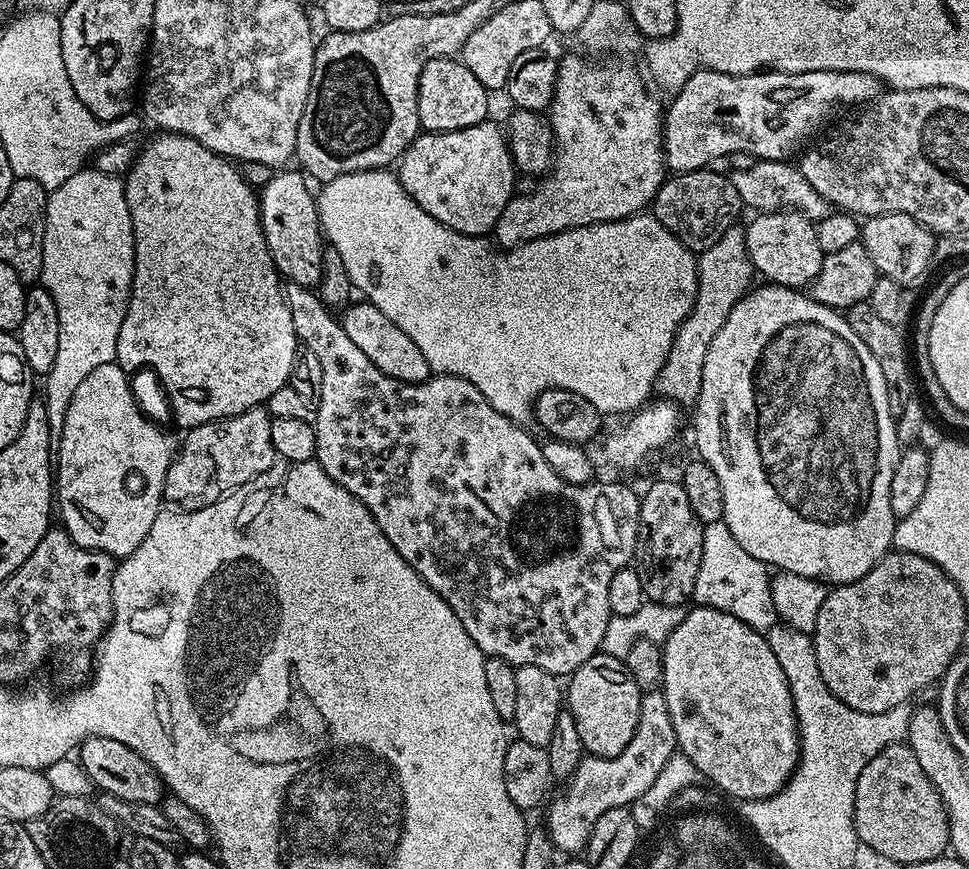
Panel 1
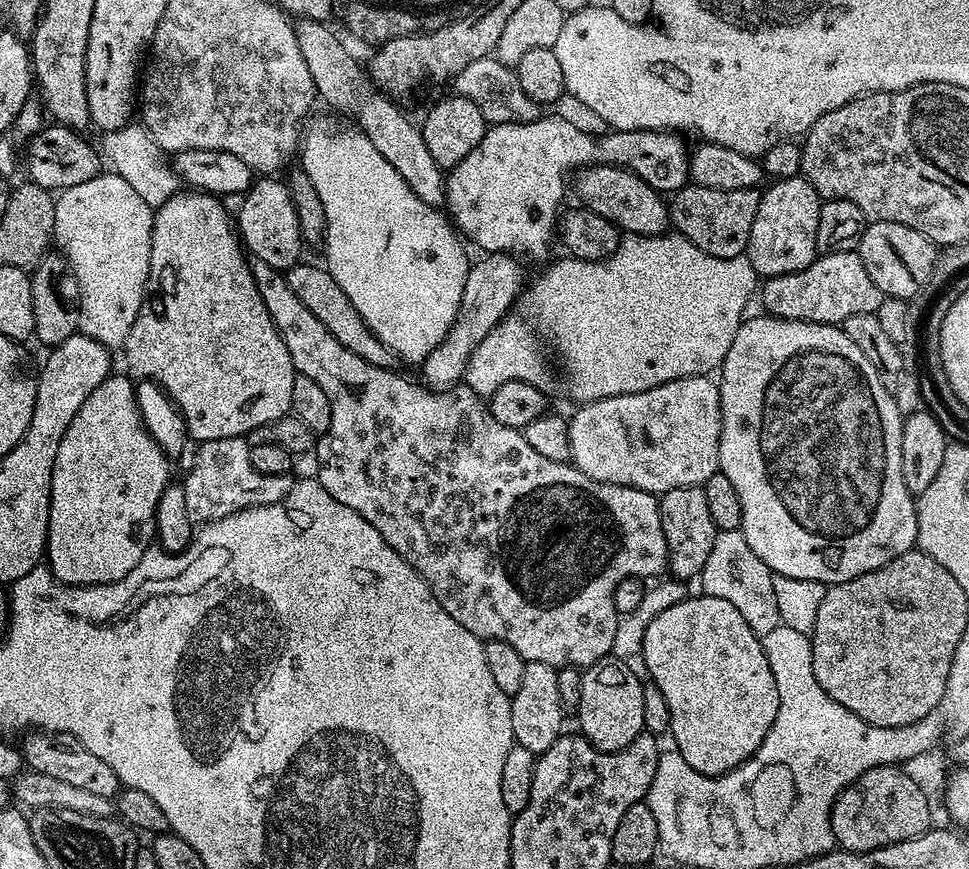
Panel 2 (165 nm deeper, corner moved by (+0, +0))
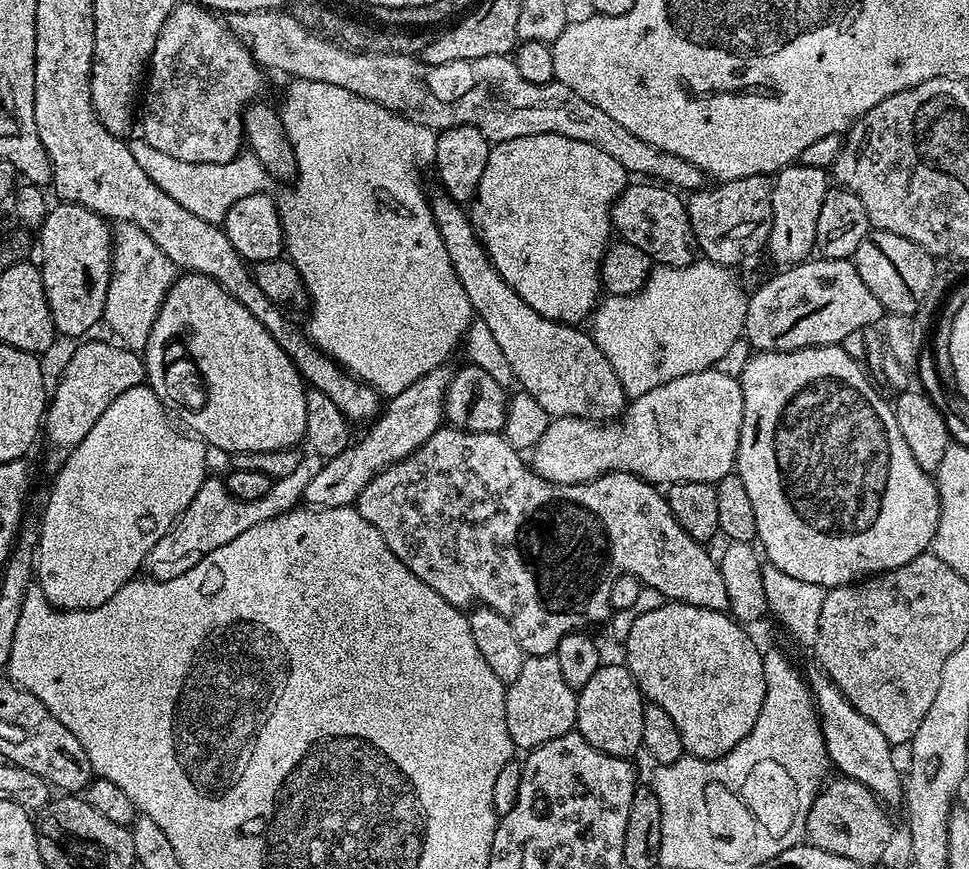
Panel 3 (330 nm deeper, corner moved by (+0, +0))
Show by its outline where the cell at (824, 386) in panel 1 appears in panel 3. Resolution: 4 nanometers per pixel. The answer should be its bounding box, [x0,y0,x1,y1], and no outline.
[735,344,940,589]

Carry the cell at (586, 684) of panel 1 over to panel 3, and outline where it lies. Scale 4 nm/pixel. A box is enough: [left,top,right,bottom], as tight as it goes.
[575,663,645,757]

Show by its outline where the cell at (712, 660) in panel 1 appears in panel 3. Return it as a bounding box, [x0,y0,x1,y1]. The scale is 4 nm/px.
[622,602,766,760]

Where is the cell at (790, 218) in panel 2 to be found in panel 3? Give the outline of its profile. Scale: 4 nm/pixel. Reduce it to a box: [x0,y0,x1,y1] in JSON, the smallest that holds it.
[766,162,830,266]

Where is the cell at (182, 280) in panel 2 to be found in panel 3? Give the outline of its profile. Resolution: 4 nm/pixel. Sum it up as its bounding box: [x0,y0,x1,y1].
[142,272,306,454]

